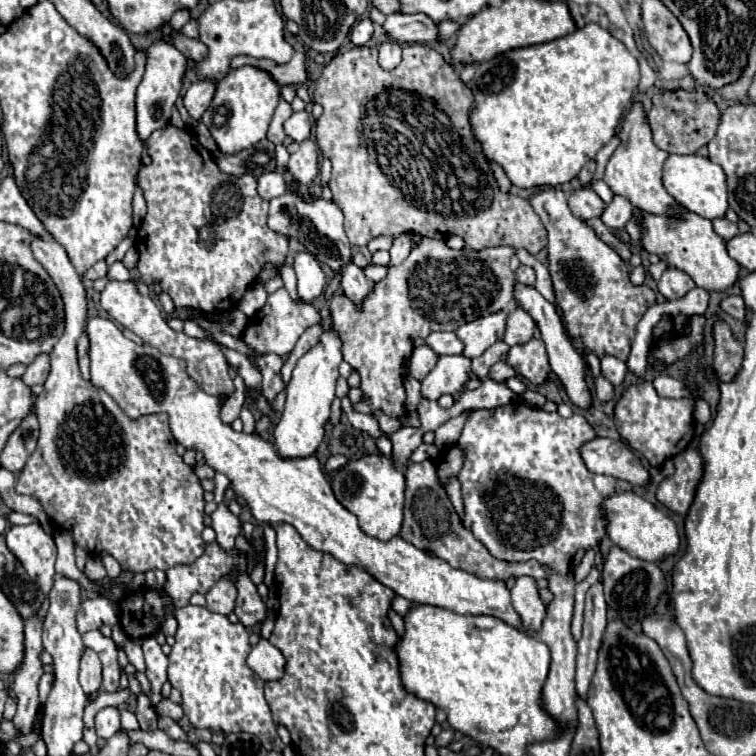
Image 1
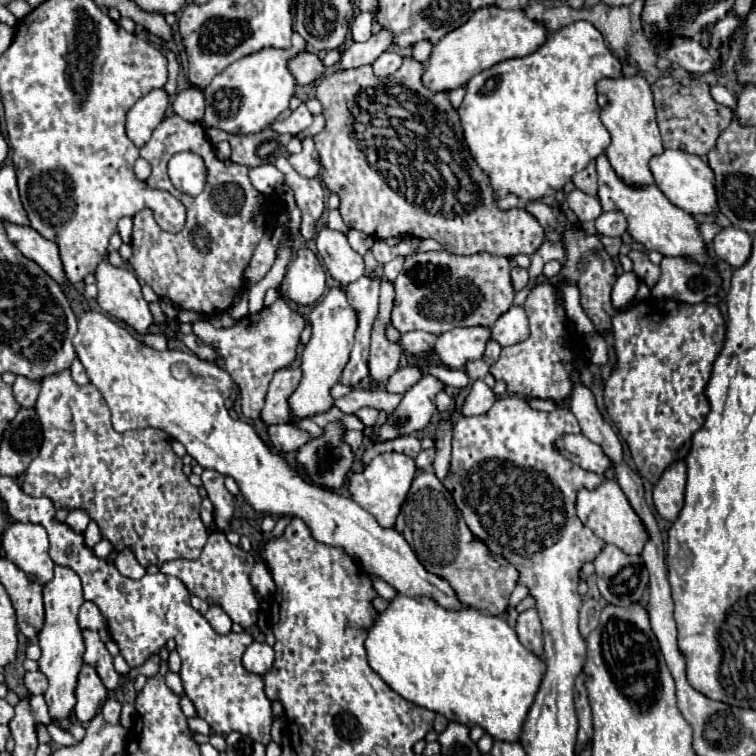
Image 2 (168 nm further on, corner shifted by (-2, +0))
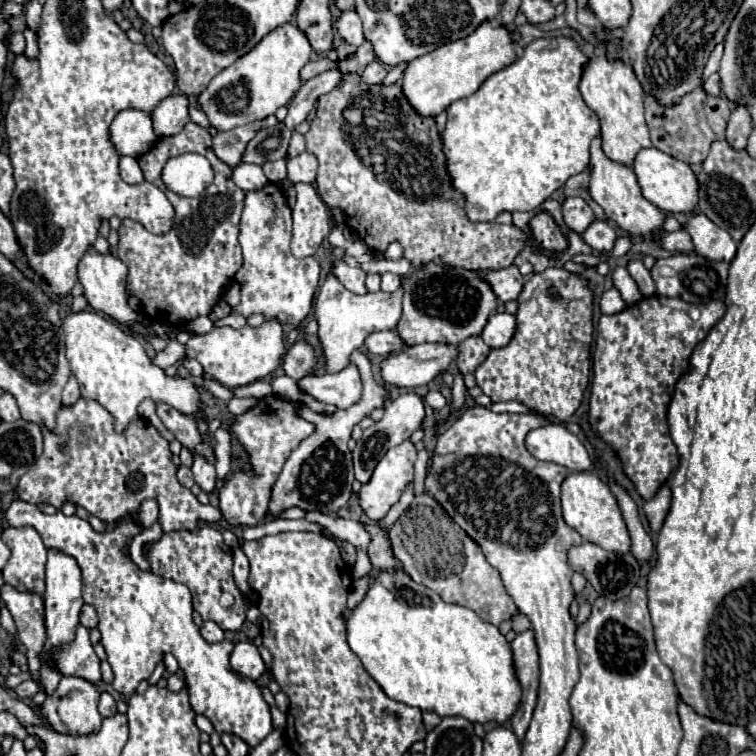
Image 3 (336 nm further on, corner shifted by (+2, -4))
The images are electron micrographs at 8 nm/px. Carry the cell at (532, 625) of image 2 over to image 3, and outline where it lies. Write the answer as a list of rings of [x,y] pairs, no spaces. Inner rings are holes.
[[[525,630],[517,634],[517,638],[511,642],[511,650],[515,658],[517,678],[523,686],[523,700],[517,714],[511,720],[511,728],[515,736],[521,740],[531,722],[531,714],[537,702],[537,688],[539,688],[539,654],[537,654],[533,630]]]

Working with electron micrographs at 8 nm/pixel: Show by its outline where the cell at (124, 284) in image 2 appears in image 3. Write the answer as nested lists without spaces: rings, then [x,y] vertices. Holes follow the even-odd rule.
[[[89,248],[79,262],[79,282],[85,288],[85,298],[93,306],[95,312],[103,312],[117,320],[123,326],[131,326],[137,320],[137,312],[129,306],[129,292],[127,292],[127,266],[113,254],[99,254],[95,248]]]

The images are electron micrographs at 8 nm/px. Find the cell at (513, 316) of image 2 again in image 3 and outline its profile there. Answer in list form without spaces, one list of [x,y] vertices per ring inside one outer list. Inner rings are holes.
[[[507,312],[491,314],[487,326],[481,332],[481,338],[487,342],[489,348],[503,348],[511,342],[517,330],[517,318]]]

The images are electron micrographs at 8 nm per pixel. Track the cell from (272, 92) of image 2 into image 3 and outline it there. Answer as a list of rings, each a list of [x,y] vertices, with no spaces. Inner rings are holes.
[[[295,24],[279,26],[279,30],[267,34],[251,52],[211,80],[207,90],[199,94],[201,110],[207,114],[209,122],[223,132],[275,114],[281,106],[287,106],[301,88],[299,70],[309,62],[311,50],[305,34]]]

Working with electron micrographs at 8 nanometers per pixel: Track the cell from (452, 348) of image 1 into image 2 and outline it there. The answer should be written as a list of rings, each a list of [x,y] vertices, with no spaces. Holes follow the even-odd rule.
[[[407,332],[401,334],[399,338],[399,346],[411,354],[423,354],[427,350],[431,350],[431,346],[435,344],[437,336],[435,334],[427,334],[427,332]]]

